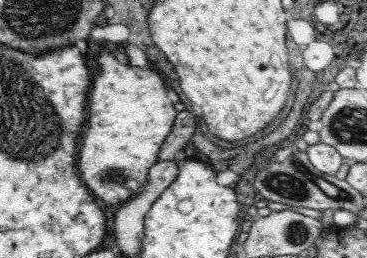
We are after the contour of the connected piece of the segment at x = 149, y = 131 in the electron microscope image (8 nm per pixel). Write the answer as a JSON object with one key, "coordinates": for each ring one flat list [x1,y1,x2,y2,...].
{"coordinates":[[107,49,95,53,95,63,99,71,87,95,87,125,79,141,77,165,81,165,81,169,95,169,79,171,79,177,103,201,115,205,145,185,147,172,157,163,159,148,180,115,173,109,165,79,157,69,121,63]]}

